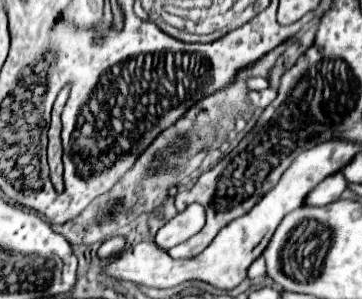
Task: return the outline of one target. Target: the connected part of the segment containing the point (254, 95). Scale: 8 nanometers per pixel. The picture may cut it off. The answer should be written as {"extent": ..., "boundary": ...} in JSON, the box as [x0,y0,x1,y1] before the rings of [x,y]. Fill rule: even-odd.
{"extent":[250,88,278,108],"boundary":[[[266,88],[266,90],[262,90],[262,92],[250,92],[250,100],[254,102],[254,106],[258,106],[258,108],[266,108],[268,104],[272,104],[272,100],[278,96],[278,92],[276,90],[272,90],[272,88]]]}

